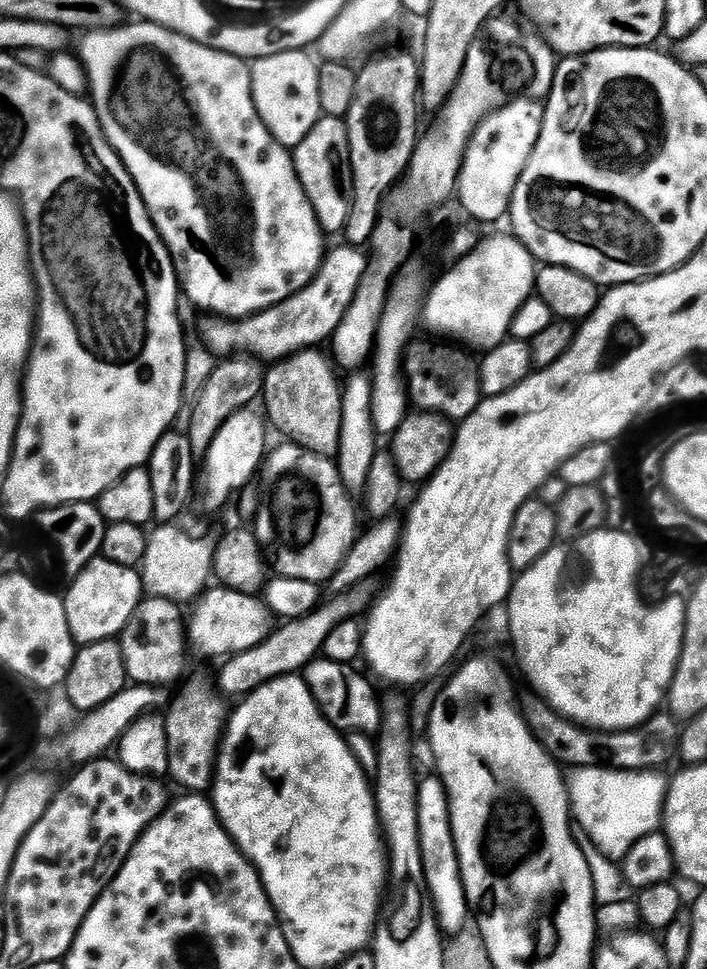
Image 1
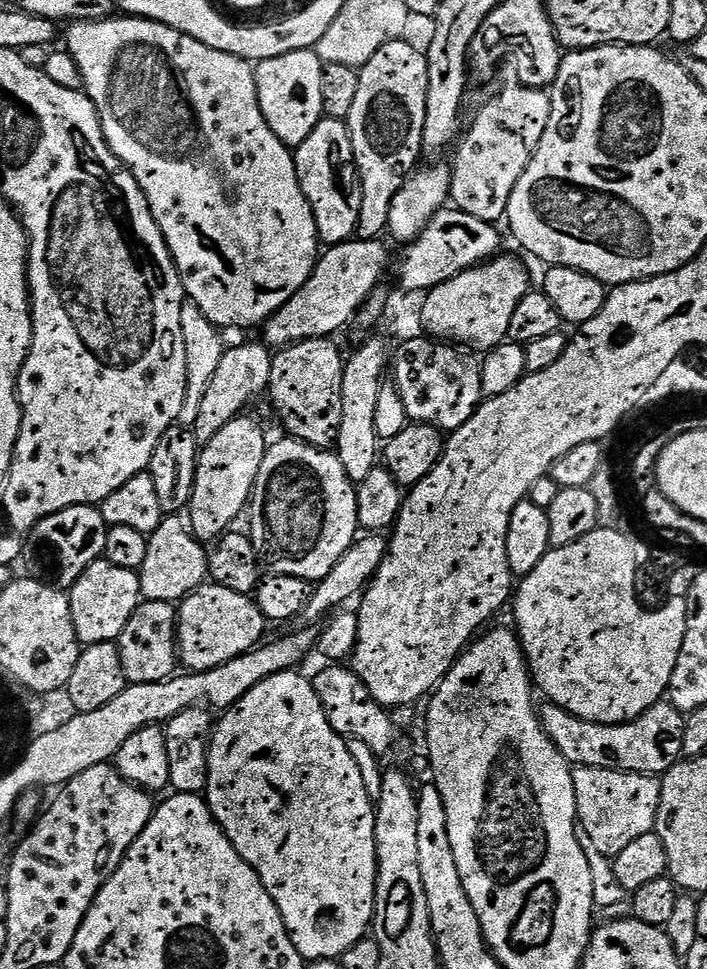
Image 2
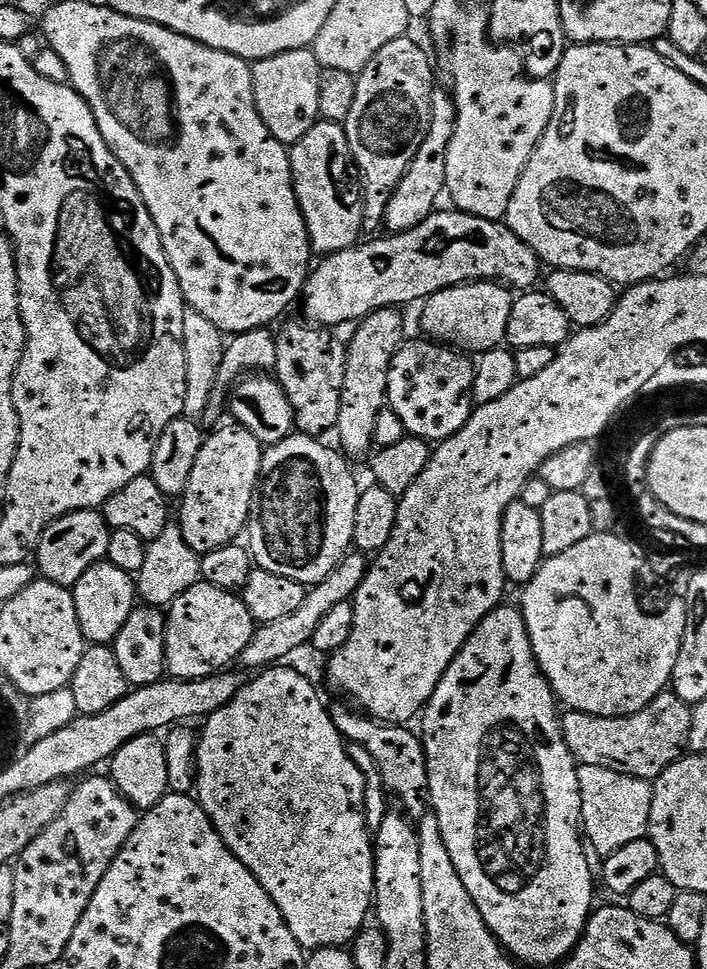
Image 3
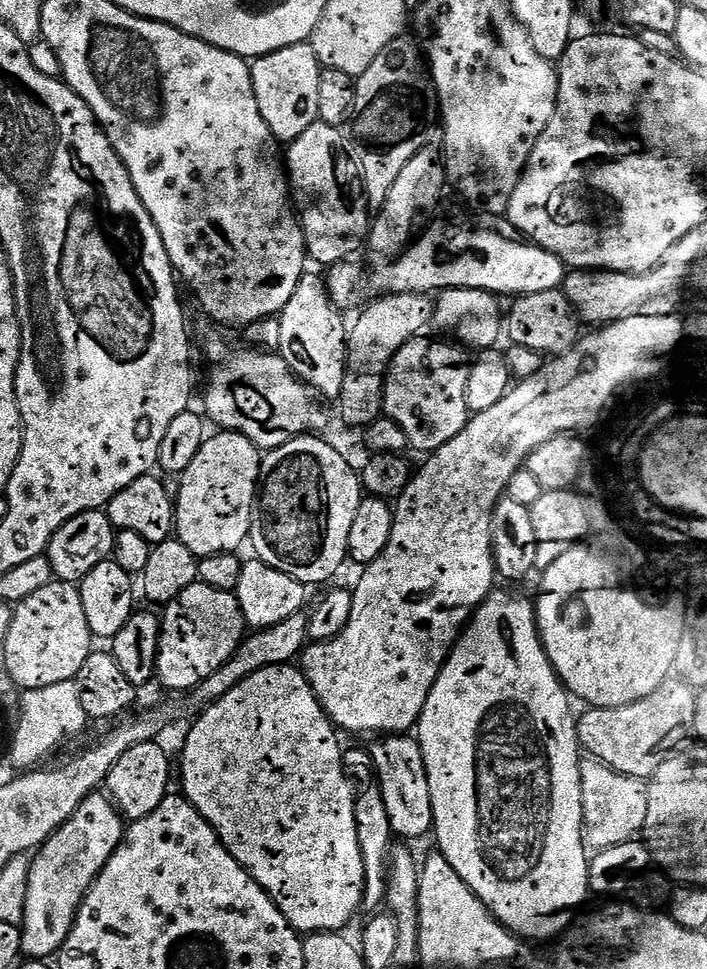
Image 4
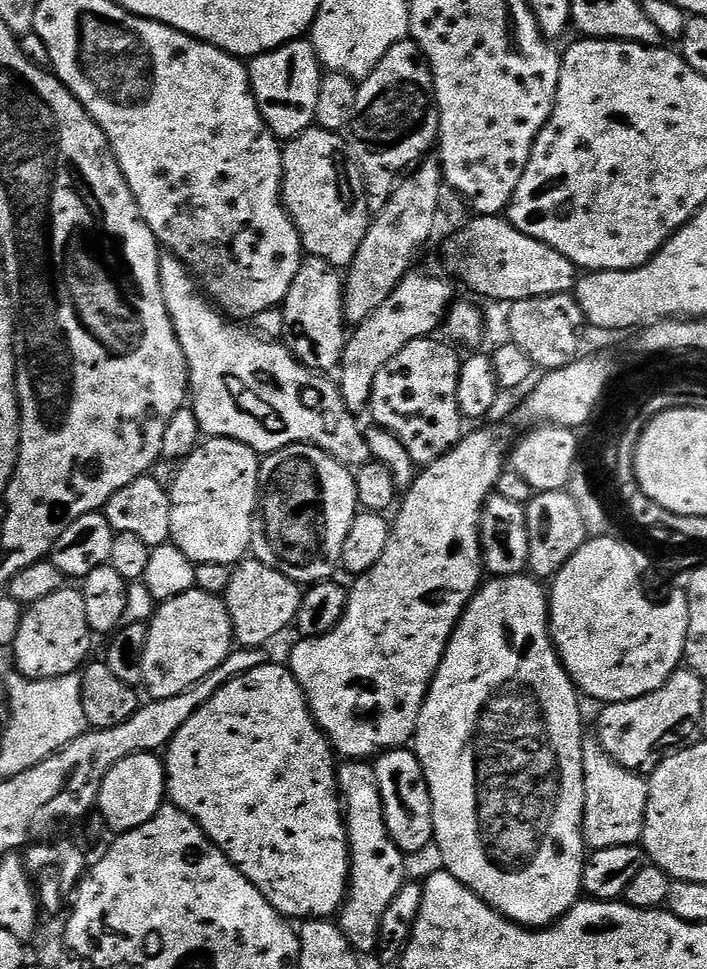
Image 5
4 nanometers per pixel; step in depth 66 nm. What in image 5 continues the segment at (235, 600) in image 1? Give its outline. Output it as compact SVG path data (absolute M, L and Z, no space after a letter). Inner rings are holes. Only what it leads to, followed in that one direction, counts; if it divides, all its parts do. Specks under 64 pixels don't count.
M197 587L161 603L146 625L148 633L140 658L141 678L143 687L148 687L147 695L153 700L174 698L174 694L182 694L182 690L194 686L198 678L206 678L210 670L222 666L222 662L234 651L232 619L228 607L219 595L203 592Z

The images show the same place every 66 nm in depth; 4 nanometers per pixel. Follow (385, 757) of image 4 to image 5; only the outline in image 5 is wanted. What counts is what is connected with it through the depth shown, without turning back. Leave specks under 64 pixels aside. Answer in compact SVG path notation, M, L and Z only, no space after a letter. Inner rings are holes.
M411 747L391 748L375 757L374 767L378 774L378 790L382 794L382 806L387 829L393 842L405 855L420 852L433 841L433 808L430 786L422 770L422 762Z

